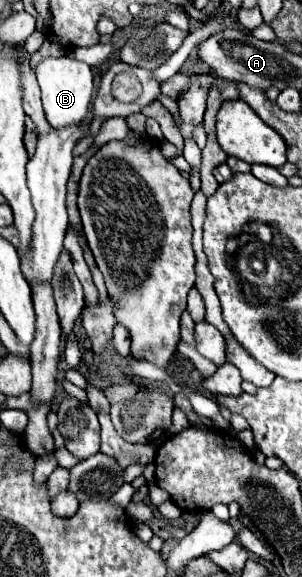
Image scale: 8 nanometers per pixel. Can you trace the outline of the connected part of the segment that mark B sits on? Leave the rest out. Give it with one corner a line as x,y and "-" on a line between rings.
58,56
58,58
42,58
36,66
36,78
42,90
42,104
48,122
54,128
64,126
78,126
86,118
92,102
94,92
94,76
88,64
78,62
70,56

